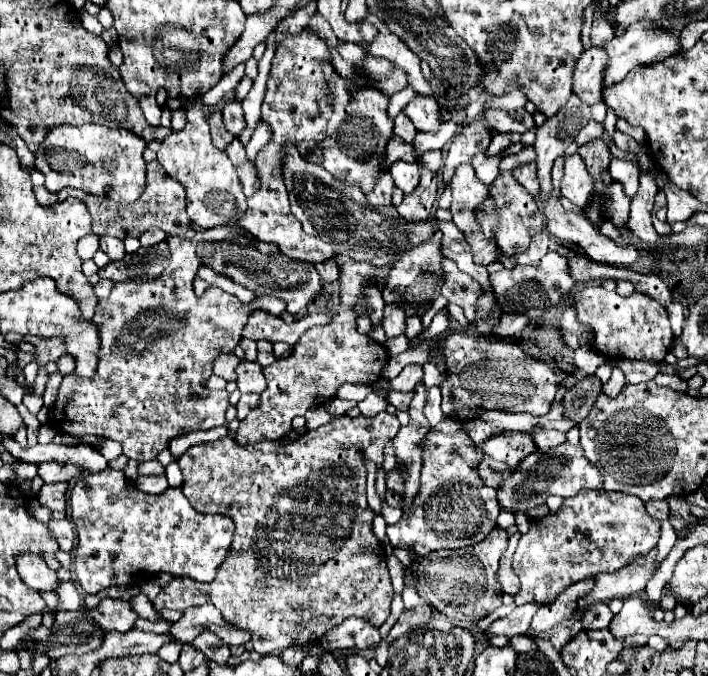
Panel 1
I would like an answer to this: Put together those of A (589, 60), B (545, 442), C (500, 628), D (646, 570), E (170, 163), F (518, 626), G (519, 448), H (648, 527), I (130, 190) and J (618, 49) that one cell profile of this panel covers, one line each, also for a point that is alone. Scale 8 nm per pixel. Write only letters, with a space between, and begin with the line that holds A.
A
B
C F
D
E
G
H
I
J

